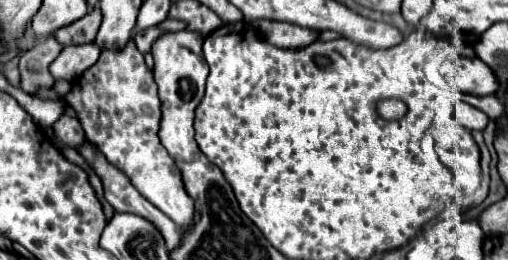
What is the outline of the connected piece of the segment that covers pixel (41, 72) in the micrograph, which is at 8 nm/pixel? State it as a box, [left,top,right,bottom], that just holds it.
[19,36,63,94]

